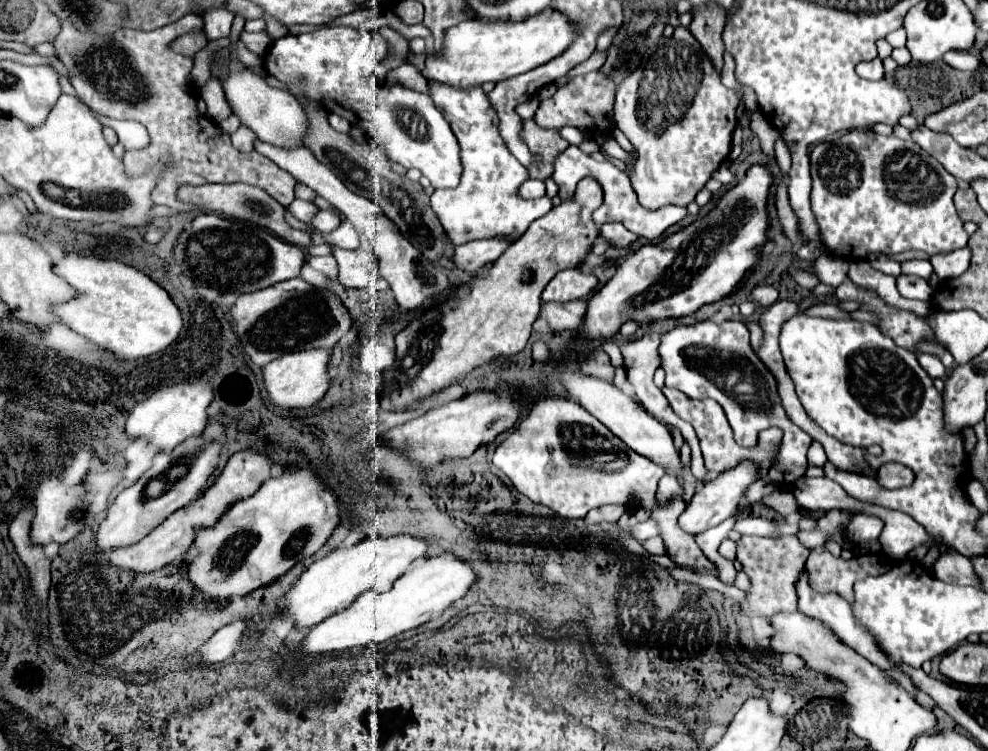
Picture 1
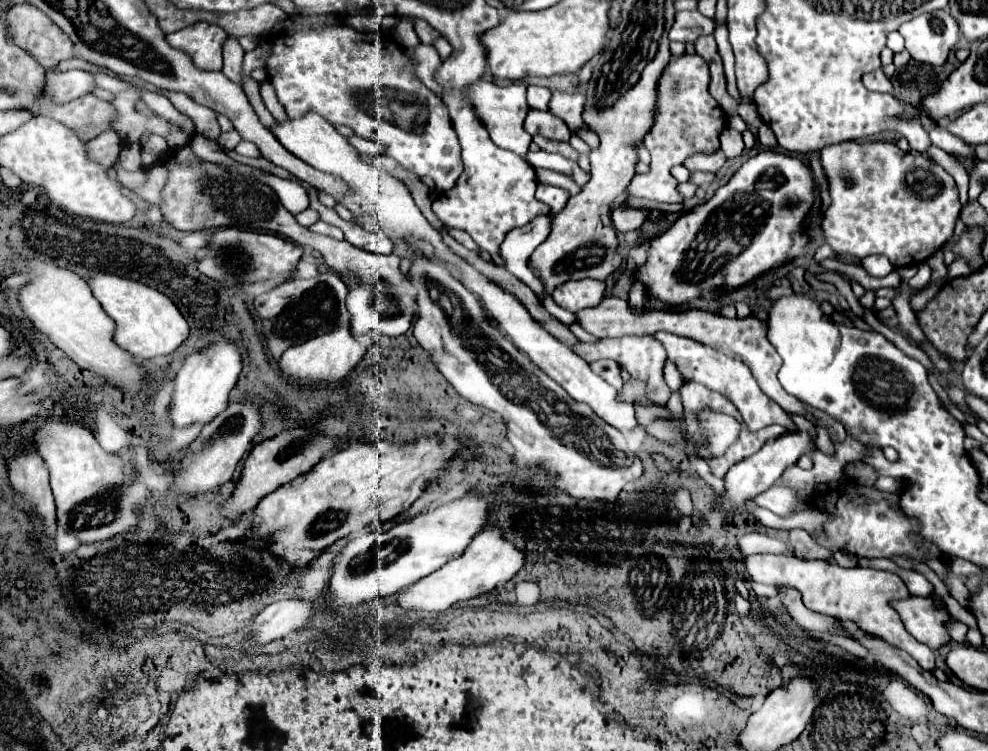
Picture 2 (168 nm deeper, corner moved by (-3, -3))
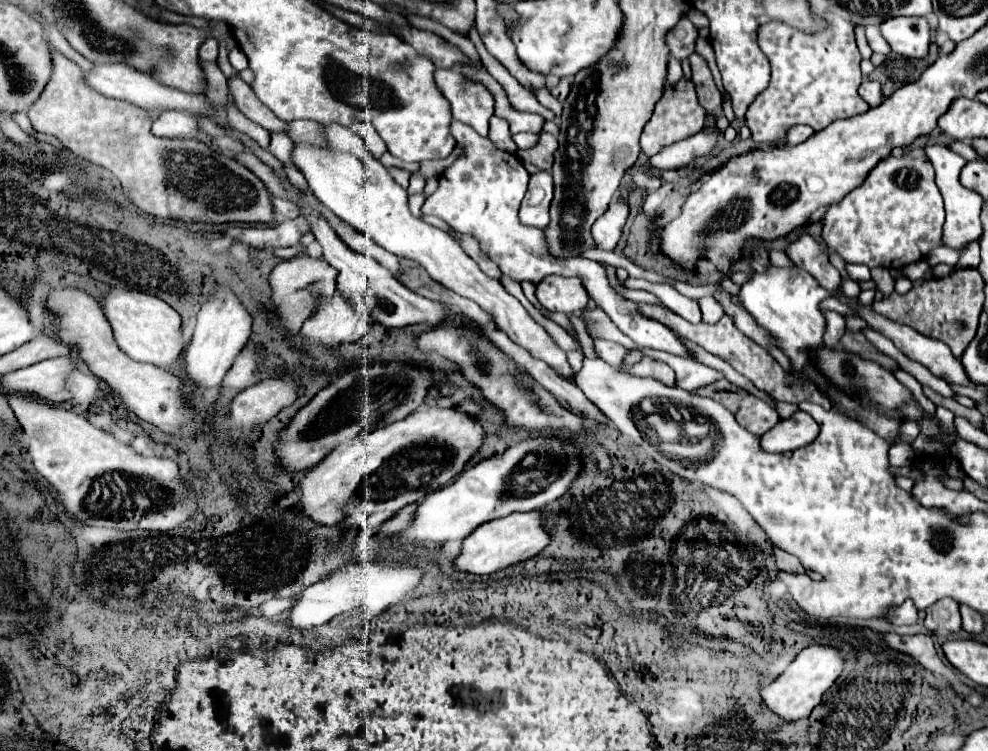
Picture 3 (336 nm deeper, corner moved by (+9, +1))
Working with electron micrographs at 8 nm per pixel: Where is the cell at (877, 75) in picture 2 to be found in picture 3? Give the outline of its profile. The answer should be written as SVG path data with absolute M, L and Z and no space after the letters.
M864 78L864 82L862 82L862 86L860 86L860 96L868 102L868 106L870 108L874 108L874 106L878 106L880 102L882 102L882 90L880 90L880 84L878 82L872 82L872 80L868 80L868 78Z

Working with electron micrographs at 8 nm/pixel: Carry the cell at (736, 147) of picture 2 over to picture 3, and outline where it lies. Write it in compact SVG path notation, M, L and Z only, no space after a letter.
M692 54L690 66L692 66L692 82L696 88L696 96L698 96L700 106L704 108L706 114L710 114L716 120L716 128L720 132L724 132L728 126L728 120L722 112L722 96L714 84L714 78L712 78L704 58L698 54Z

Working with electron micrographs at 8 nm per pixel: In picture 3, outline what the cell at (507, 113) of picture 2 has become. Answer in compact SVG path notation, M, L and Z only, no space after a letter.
M436 70L436 84L452 104L454 118L486 136L488 120L494 114L494 96L488 88L462 80L462 74L456 70Z

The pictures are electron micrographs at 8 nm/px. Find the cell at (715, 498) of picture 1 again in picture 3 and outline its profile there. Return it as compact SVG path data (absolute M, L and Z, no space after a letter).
M798 410L790 418L780 420L772 430L768 430L762 436L762 448L766 452L778 452L778 454L792 452L800 446L814 442L818 432L820 426L816 424L816 420L810 414Z

